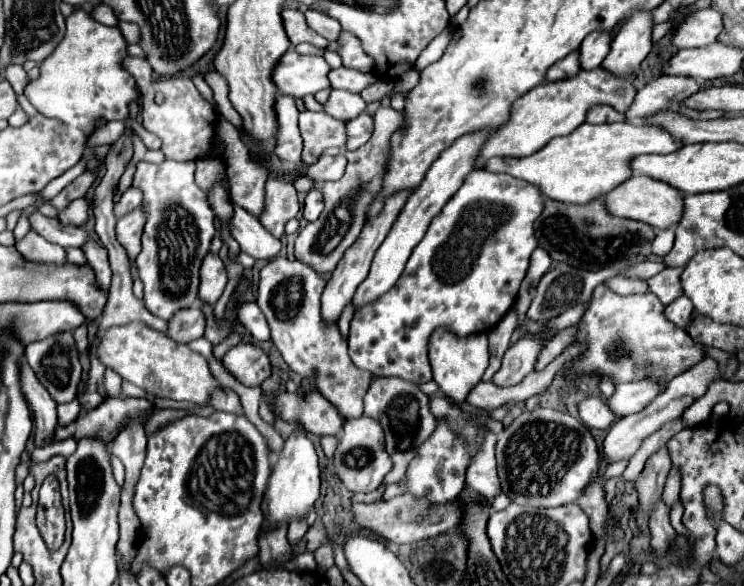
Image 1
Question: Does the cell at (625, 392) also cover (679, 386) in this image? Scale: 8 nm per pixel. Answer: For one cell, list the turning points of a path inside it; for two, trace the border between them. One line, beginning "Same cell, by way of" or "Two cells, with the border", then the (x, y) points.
Two cells, with the border (622, 418), (627, 417), (628, 415), (633, 415), (634, 413), (639, 413), (640, 411), (642, 411), (642, 409), (645, 409), (664, 390), (665, 384)

